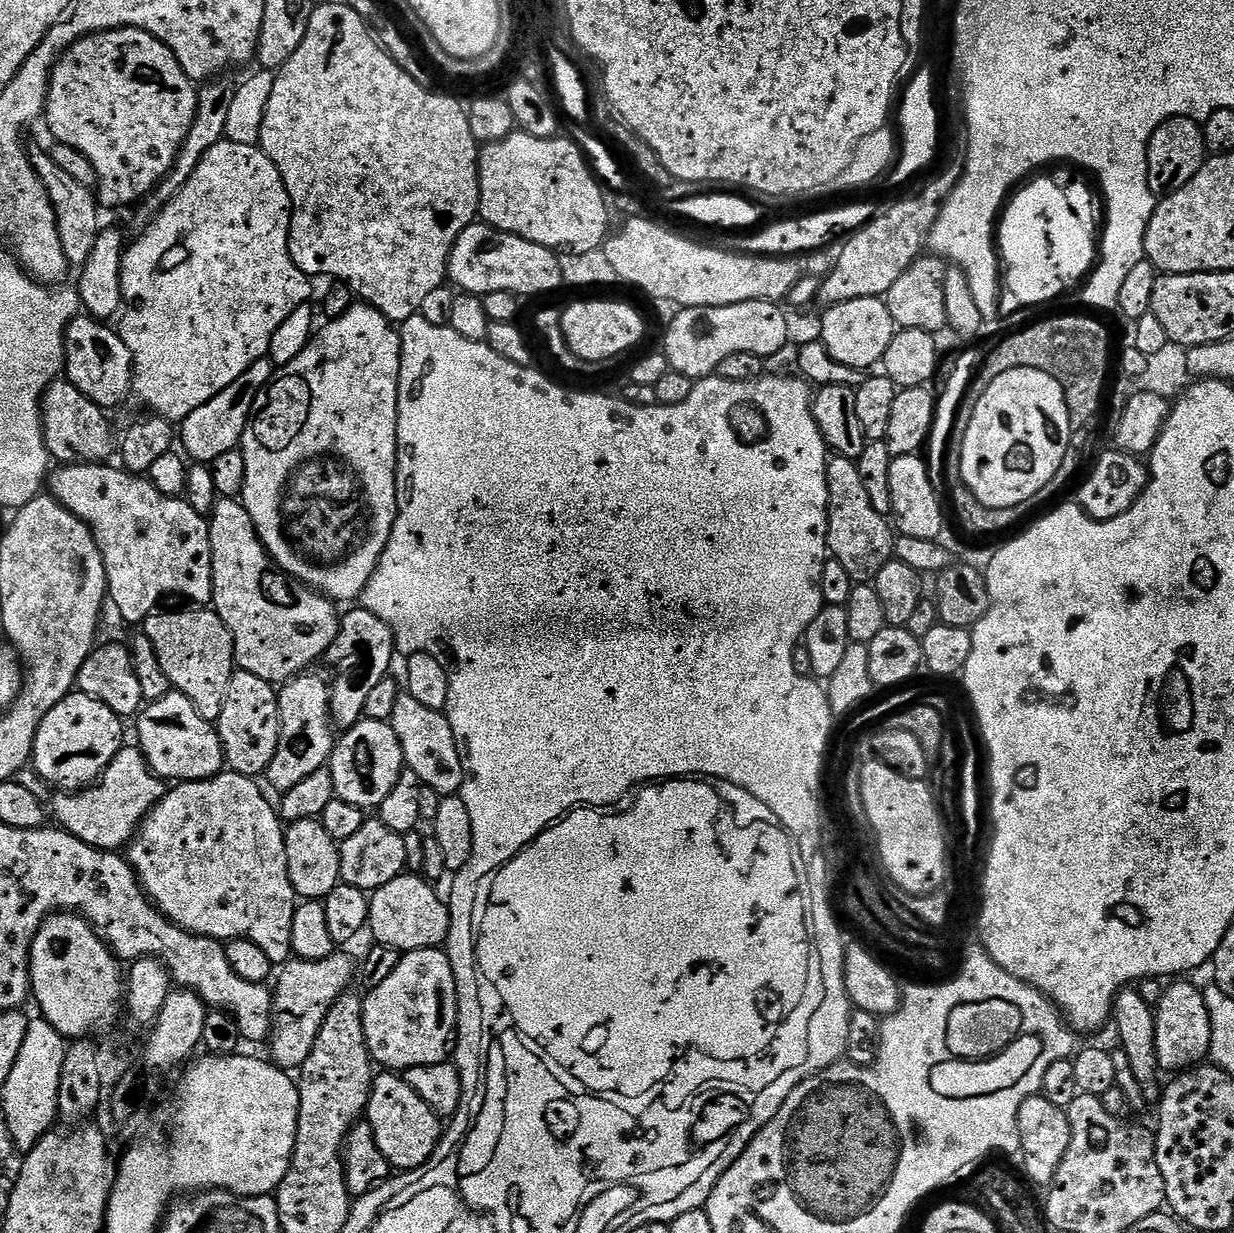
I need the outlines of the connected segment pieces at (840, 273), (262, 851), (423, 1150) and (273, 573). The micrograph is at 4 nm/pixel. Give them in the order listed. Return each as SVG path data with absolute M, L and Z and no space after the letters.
M959 167L946 169L937 180L930 181L913 200L900 200L897 204L890 205L885 212L883 209L879 214L873 216L870 223L865 224L863 228L847 237L843 241L842 247L844 249L841 250L840 257L834 260L834 267L821 279L819 303L831 306L850 302L854 298L887 297L890 286L894 286L894 282L898 282L898 278L902 278L902 274L906 274L906 270L921 255L928 238L928 231L934 226L940 213L940 205L948 201L948 195L954 190L956 183L960 181L960 174Z
M222 770L217 776L208 780L190 780L177 783L165 791L164 796L154 805L152 811L145 816L131 844L126 848L126 859L131 864L136 876L140 879L140 887L144 889L149 900L159 908L160 913L170 921L184 928L196 936L208 936L211 940L227 942L229 940L249 940L254 946L260 947L270 958L274 966L283 966L293 959L292 951L292 927L294 926L294 914L298 897L294 886L290 882L290 874L286 866L286 842L284 834L285 825L282 823L277 809L264 797L265 789L259 788L257 781L250 776L243 776L231 770Z
M377 1075L372 1081L372 1093L366 1109L366 1119L374 1130L374 1142L378 1142L378 1150L382 1150L382 1154L386 1154L386 1158L392 1163L393 1169L411 1170L418 1168L430 1159L434 1150L440 1144L442 1135L441 1117L437 1116L433 1108L426 1106L426 1102L422 1102L422 1098L418 1098L418 1094L414 1094L414 1090L410 1090L410 1086L399 1075L380 1075Z
M236 498L217 499L208 520L210 550L212 551L212 602L211 607L230 630L239 671L258 674L267 684L283 686L305 670L313 667L316 659L323 657L340 630L337 605L327 596L292 579L280 571L264 549L250 514Z

